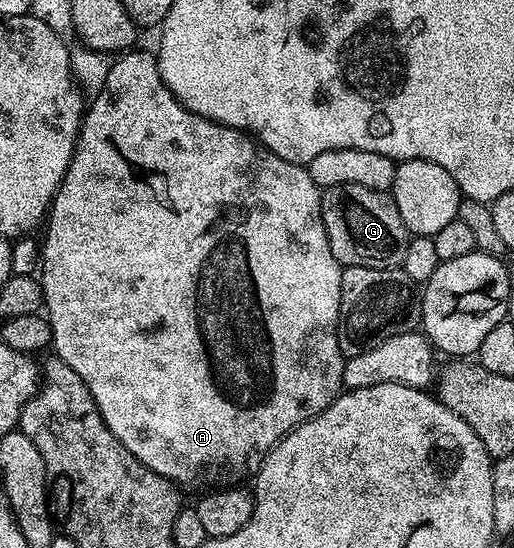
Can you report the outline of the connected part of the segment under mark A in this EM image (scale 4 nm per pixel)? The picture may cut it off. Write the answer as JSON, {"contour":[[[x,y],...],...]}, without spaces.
{"contour":[[[129,49],[111,64],[105,84],[95,92],[96,100],[93,103],[91,100],[90,106],[84,112],[84,122],[80,124],[80,135],[76,139],[76,152],[72,154],[68,172],[65,173],[64,180],[60,183],[59,191],[52,198],[51,207],[48,208],[38,268],[38,278],[44,290],[43,310],[46,312],[46,318],[52,330],[51,346],[54,348],[55,355],[62,361],[66,361],[66,365],[70,365],[70,369],[74,369],[74,373],[78,373],[78,377],[82,377],[82,381],[86,385],[86,389],[90,389],[90,397],[94,397],[98,413],[102,417],[102,421],[106,421],[110,433],[114,433],[114,437],[118,437],[118,441],[122,441],[122,445],[126,445],[126,449],[130,449],[130,453],[134,453],[134,457],[138,457],[138,461],[142,461],[142,465],[146,465],[146,469],[171,479],[173,484],[181,489],[193,487],[198,491],[197,493],[204,493],[209,489],[235,488],[244,483],[243,479],[251,480],[255,476],[264,464],[264,458],[272,452],[273,447],[289,431],[295,429],[299,423],[305,423],[307,419],[313,419],[318,413],[322,413],[335,401],[336,396],[341,394],[344,387],[346,357],[340,352],[336,326],[338,325],[340,294],[342,293],[342,265],[334,257],[334,253],[330,249],[330,241],[326,237],[326,225],[322,221],[322,205],[320,204],[322,189],[310,177],[307,166],[291,163],[278,157],[263,143],[238,127],[227,127],[216,123],[213,119],[207,119],[183,107],[172,96],[172,90],[162,81],[157,56],[153,52],[151,55],[148,51],[140,50]]]}

